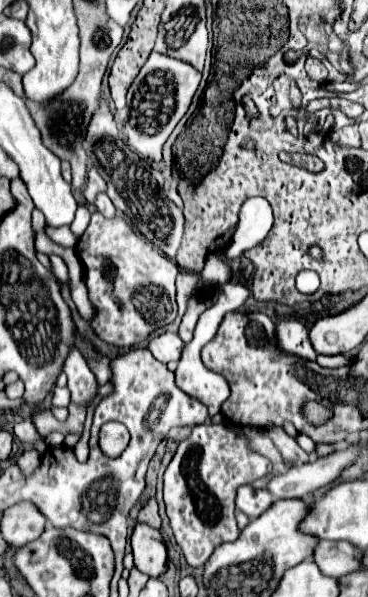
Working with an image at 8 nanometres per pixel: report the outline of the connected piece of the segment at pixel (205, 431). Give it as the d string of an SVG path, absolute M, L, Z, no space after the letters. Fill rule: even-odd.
M229 422L199 424L193 428L191 436L179 444L165 470L163 496L175 542L189 566L203 566L219 544L233 542L239 536L233 516L235 490L241 484L251 484L253 480L271 474L271 470L273 464L251 450L241 428L231 426Z

